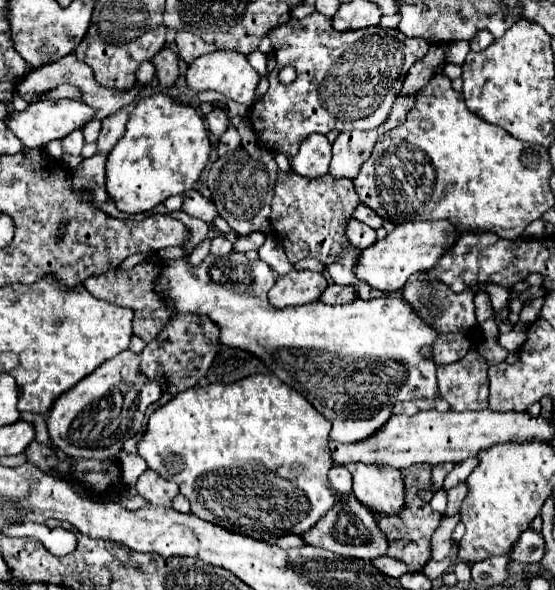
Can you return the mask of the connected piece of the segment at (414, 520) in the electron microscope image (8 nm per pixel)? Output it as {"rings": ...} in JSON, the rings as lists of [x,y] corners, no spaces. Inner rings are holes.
{"rings":[[[414,464],[414,470],[404,468],[400,472],[402,472],[404,488],[406,488],[404,490],[406,502],[402,506],[402,512],[398,512],[398,516],[374,516],[374,520],[378,520],[378,528],[382,528],[384,536],[388,536],[388,556],[404,562],[408,566],[408,572],[414,574],[414,572],[422,572],[424,564],[430,560],[430,536],[438,528],[442,514],[434,512],[428,502],[418,498],[418,490],[428,488],[430,466],[428,464]]]}

